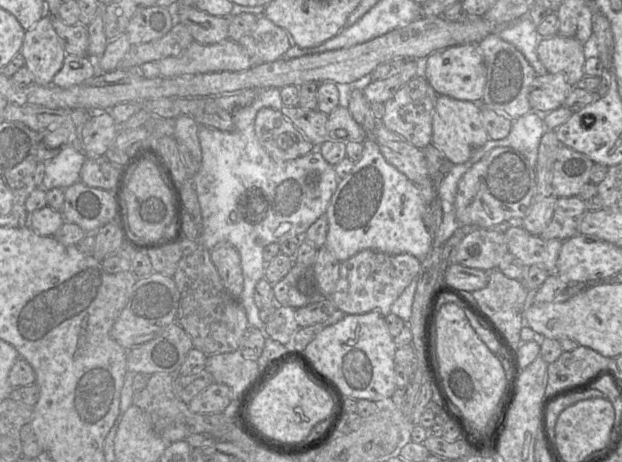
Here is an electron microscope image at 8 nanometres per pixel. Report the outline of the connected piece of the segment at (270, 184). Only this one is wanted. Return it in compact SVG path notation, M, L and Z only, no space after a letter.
M267 88L259 91L252 104L231 113L235 124L234 131L226 132L200 125L198 136L202 162L198 172L193 176L193 185L202 215L200 247L210 251L219 243L230 243L237 249L244 278L239 302L247 314L248 324L262 331L265 323L260 319L260 309L255 304L254 291L258 281L265 276L264 248L273 242L280 244L290 237L303 237L307 229L320 216L326 214L340 180L335 166L329 164L319 152L320 146L314 146L313 150L304 156L282 162L274 161L262 147L254 130L258 111L262 108L281 110L283 106L280 89Z

